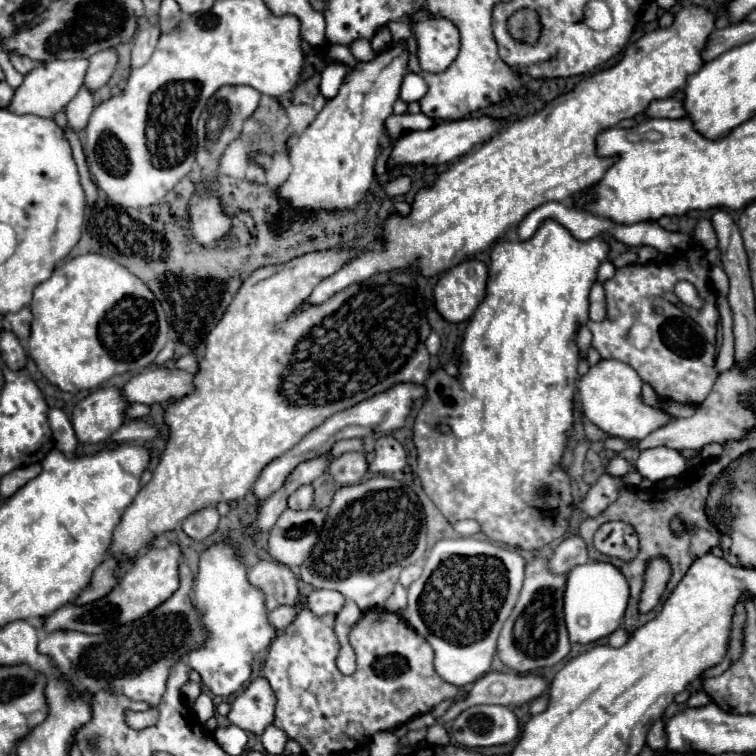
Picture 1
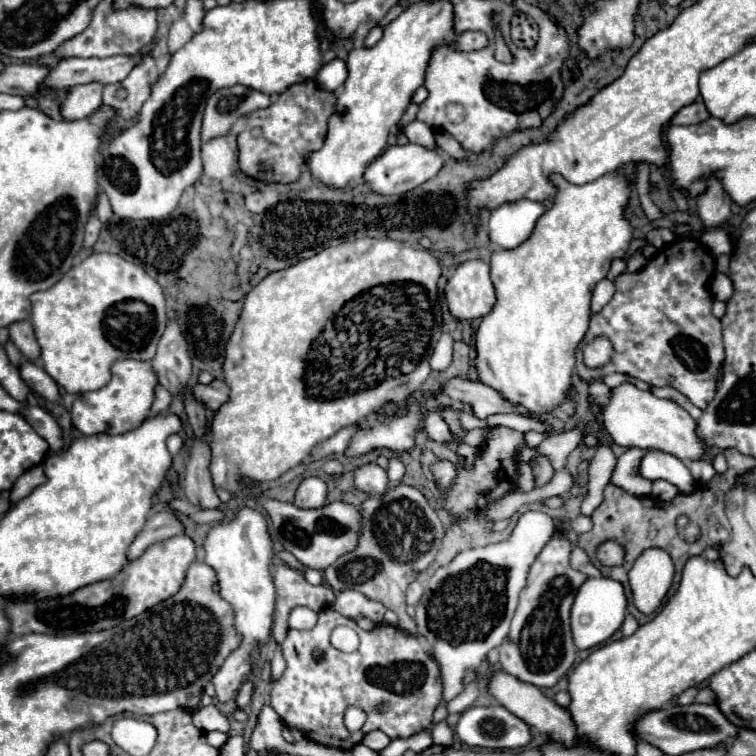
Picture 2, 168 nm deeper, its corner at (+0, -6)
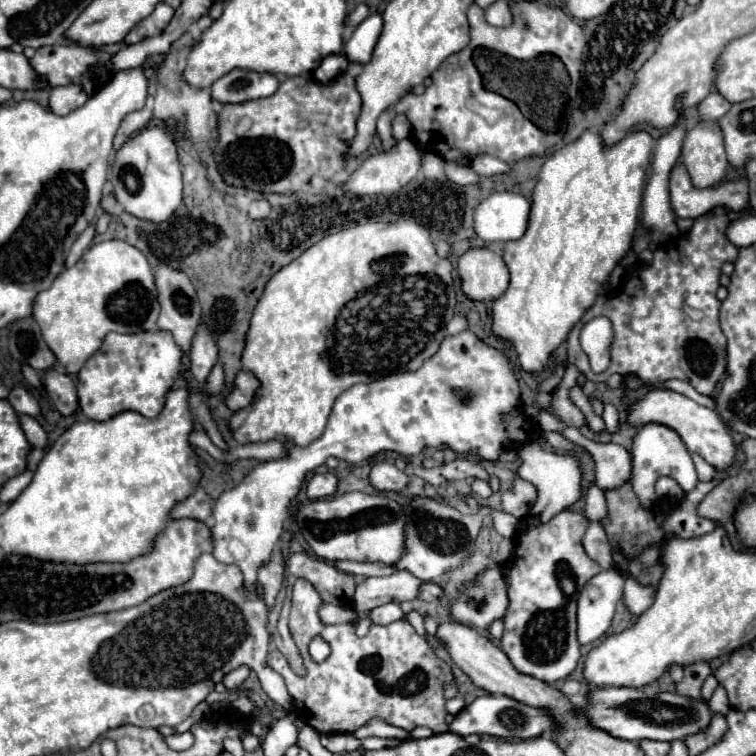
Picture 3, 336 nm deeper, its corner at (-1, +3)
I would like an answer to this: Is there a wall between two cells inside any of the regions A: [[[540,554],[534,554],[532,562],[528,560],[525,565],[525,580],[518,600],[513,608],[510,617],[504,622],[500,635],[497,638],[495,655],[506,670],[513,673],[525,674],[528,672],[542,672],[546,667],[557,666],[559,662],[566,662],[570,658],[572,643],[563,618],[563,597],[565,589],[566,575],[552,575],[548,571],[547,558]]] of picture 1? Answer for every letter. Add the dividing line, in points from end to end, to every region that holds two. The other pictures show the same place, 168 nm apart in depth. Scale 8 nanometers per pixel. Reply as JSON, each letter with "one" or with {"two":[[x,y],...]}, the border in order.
{"A":"one"}

